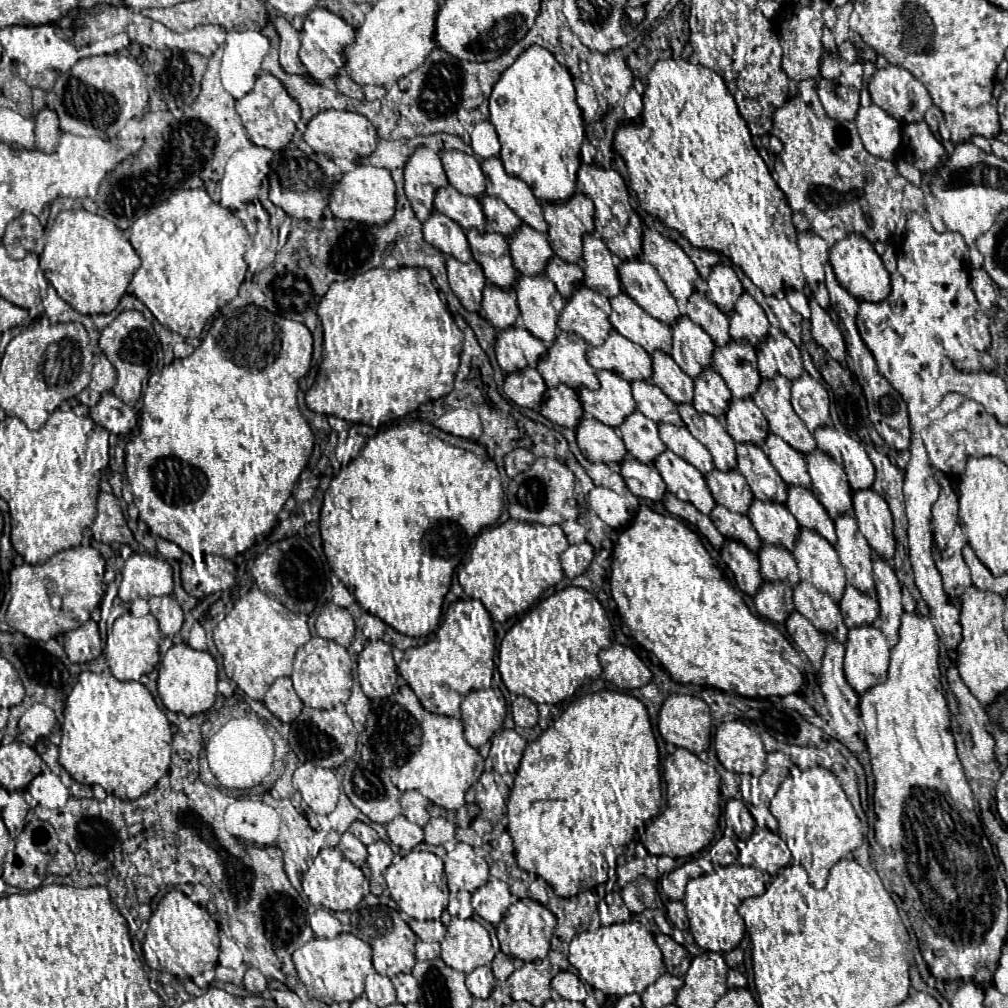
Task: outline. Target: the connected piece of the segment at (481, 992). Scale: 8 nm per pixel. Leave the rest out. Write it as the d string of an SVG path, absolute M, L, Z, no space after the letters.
M477 967L473 973L467 975L465 983L467 983L467 989L469 993L475 997L475 999L487 999L495 987L495 977L491 973L491 967Z

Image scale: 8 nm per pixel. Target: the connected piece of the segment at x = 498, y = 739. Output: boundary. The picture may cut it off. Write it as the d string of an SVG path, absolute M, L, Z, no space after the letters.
M503 729L491 739L489 759L493 761L493 769L503 773L515 773L521 761L521 753L527 741L515 729Z

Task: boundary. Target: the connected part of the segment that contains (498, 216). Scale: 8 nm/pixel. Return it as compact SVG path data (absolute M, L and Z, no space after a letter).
M485 195L485 197L481 197L481 205L483 205L485 223L487 223L489 231L499 233L499 235L509 235L509 233L517 231L517 227L521 227L515 213L501 199Z

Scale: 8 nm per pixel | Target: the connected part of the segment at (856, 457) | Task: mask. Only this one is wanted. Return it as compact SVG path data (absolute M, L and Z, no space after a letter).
M833 427L815 429L813 439L823 453L833 457L845 469L849 487L853 491L871 489L875 471L873 471L873 465L871 465L861 441L857 441L857 439L849 437L845 431L839 431Z

